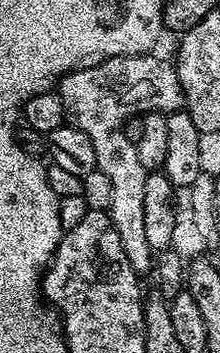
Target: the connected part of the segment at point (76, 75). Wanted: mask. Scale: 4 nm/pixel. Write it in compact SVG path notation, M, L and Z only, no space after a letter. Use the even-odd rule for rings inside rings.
M124 55L91 68L76 69L60 78L57 92L75 128L89 135L96 152L97 169L104 171L112 182L115 177L147 177L149 172L138 158L135 141L123 132L127 120L139 109L139 97L147 97L151 107L168 115L185 105L174 64L162 65L155 55Z

